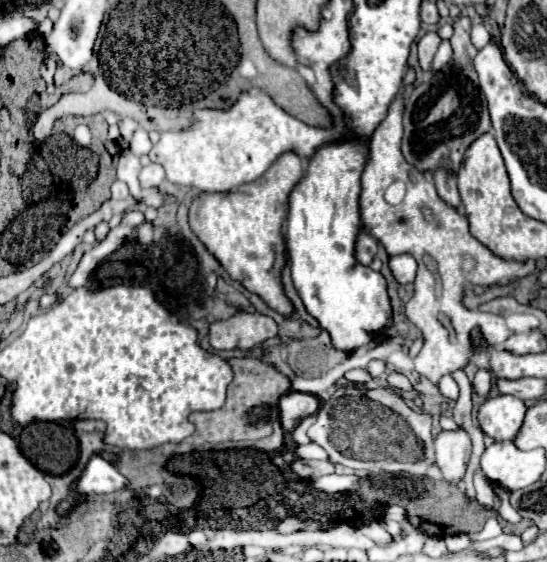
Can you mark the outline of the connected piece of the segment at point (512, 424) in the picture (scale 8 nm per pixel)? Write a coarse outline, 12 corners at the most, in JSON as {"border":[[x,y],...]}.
{"border":[[516,396],[486,398],[478,420],[498,440],[514,440],[526,404]]}

